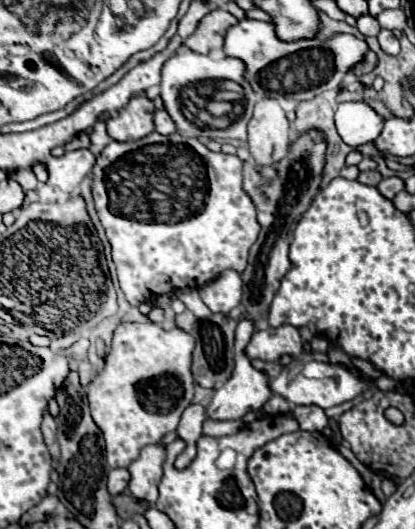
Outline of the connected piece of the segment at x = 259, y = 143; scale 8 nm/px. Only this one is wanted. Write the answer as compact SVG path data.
M260 99L248 123L248 149L258 165L280 161L290 143L290 127L278 99Z

